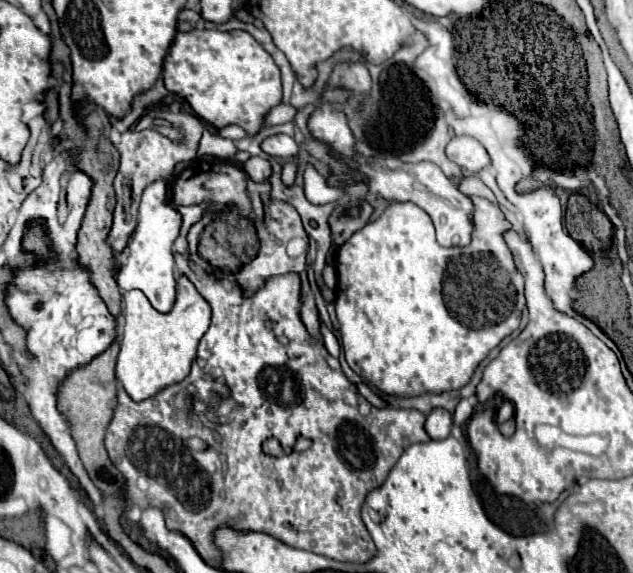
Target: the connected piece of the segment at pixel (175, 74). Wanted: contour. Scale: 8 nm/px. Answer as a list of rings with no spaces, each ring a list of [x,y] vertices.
[[[190,30],[190,32],[178,32],[178,34],[174,36],[172,46],[170,46],[170,50],[168,50],[168,54],[166,54],[166,60],[164,60],[164,84],[166,84],[166,88],[168,88],[170,92],[176,92],[178,96],[186,98],[186,100],[190,102],[190,106],[194,108],[194,112],[196,112],[202,120],[206,120],[206,122],[210,122],[212,126],[216,126],[218,130],[220,130],[220,128],[226,128],[226,126],[230,126],[230,124],[236,124],[236,126],[244,128],[248,136],[256,136],[256,134],[266,126],[266,116],[268,116],[268,112],[270,112],[272,108],[276,108],[278,104],[282,104],[282,86],[280,86],[280,70],[278,70],[278,66],[274,64],[272,56],[270,56],[248,32],[242,32],[242,30],[236,30],[236,34],[232,34],[232,32],[220,32],[220,30]]]

